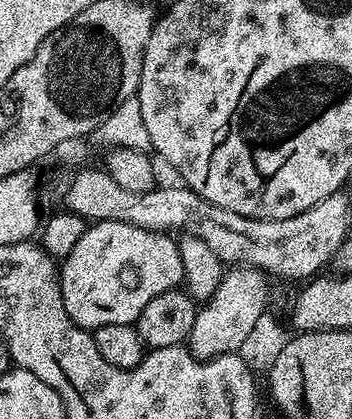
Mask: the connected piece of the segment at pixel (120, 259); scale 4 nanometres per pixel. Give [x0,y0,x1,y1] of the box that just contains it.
[60,221,184,329]

